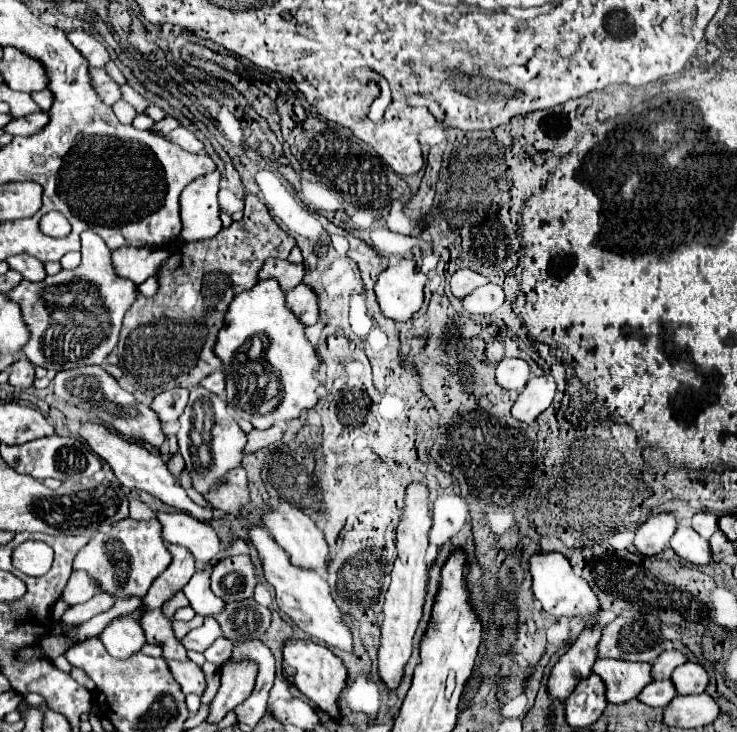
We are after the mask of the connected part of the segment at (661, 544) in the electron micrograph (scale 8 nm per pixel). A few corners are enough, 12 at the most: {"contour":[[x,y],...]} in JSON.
{"contour":[[672,514],[652,516],[638,526],[634,546],[654,556],[674,530]]}

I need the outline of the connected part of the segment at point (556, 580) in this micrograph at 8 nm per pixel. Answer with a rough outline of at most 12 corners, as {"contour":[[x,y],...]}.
{"contour":[[560,552],[530,556],[532,594],[550,616],[594,626],[598,596]]}

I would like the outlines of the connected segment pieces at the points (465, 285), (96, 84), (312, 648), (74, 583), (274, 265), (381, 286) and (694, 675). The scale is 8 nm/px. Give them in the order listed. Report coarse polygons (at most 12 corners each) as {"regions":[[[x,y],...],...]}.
{"regions":[[[458,270],[450,288],[456,298],[468,296],[488,280],[474,270]],[[90,68],[92,90],[104,104],[120,100],[120,88],[104,72]],[[292,638],[282,670],[320,710],[338,716],[342,660]],[[72,572],[62,600],[78,604],[100,590],[86,572]],[[268,258],[260,280],[278,280],[288,292],[302,282],[304,264]],[[392,262],[374,284],[382,316],[406,322],[422,306],[426,276]],[[686,662],[670,676],[678,694],[702,694],[708,674]]]}

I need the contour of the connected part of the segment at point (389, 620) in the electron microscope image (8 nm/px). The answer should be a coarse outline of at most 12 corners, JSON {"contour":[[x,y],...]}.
{"contour":[[410,484],[380,626],[378,676],[398,688],[422,618],[428,488]]}

